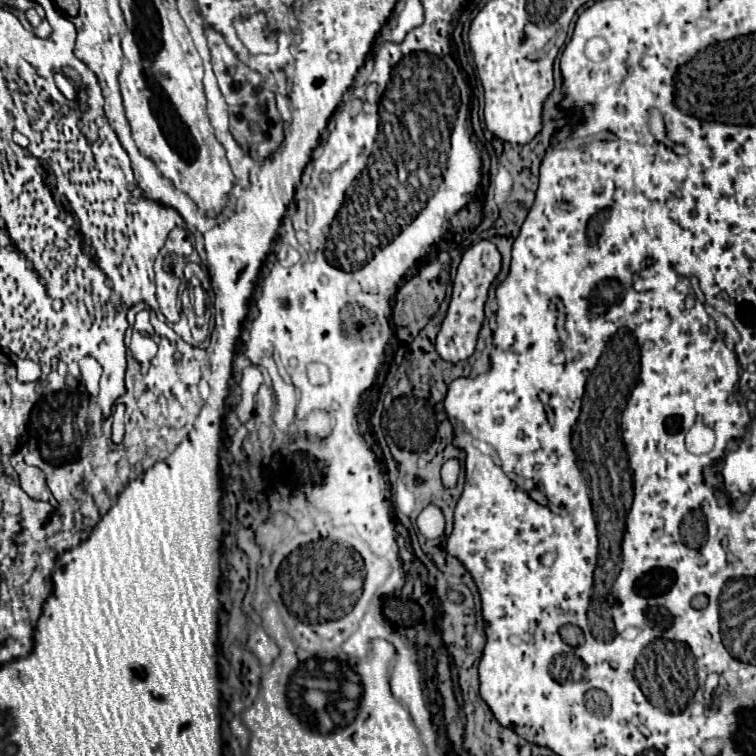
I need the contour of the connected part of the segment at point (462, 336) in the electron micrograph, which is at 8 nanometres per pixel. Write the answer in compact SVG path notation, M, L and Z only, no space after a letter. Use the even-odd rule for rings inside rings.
M481 240L479 244L471 246L463 258L461 264L457 268L457 276L453 280L453 296L451 296L451 304L447 310L447 316L441 324L441 330L437 334L437 352L443 360L447 362L461 362L467 360L475 346L477 346L477 338L479 338L479 330L483 326L485 320L485 300L489 294L489 288L493 284L493 280L497 278L497 274L501 272L501 254L495 248L495 244L491 244L489 240Z

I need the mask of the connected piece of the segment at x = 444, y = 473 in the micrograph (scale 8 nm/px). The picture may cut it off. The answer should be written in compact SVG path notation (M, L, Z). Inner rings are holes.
M449 458L443 468L441 468L441 478L443 478L443 486L453 488L459 476L459 460L457 458Z

